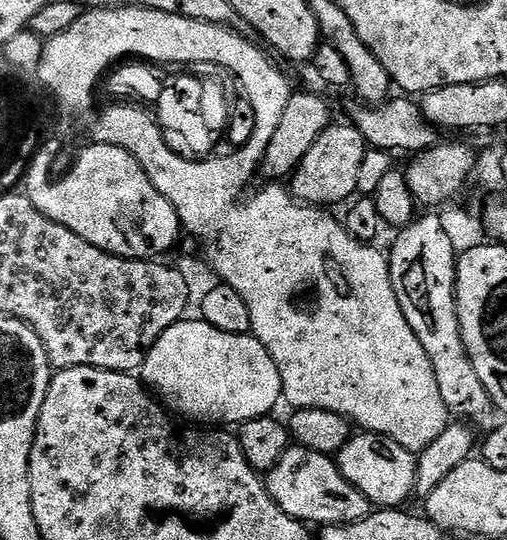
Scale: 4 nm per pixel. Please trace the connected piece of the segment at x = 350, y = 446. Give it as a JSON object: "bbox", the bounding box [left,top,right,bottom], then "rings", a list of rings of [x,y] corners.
{"bbox":[337,431,417,508],"rings":[[[371,431],[352,434],[351,438],[337,456],[337,462],[345,481],[353,485],[376,508],[402,508],[403,503],[415,494],[415,478],[417,477],[416,452],[397,445],[384,435],[374,435]]]}

